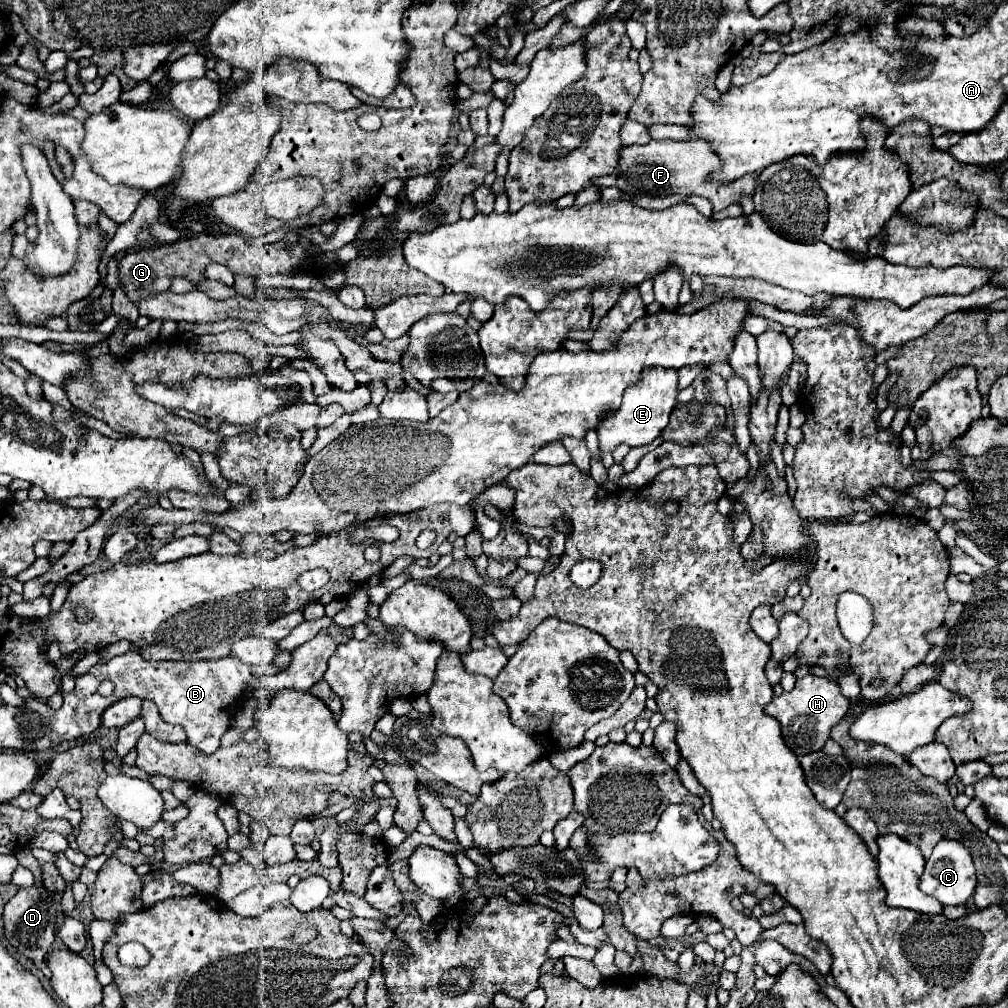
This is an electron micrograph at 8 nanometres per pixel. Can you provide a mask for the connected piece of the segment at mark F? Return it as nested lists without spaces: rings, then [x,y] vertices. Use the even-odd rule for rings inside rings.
[[[651,140],[645,146],[625,146],[621,150],[619,166],[613,174],[595,178],[595,186],[615,186],[621,192],[635,196],[703,196],[711,202],[713,210],[725,210],[731,204],[737,204],[741,196],[755,194],[755,182],[759,182],[759,170],[755,174],[747,174],[733,182],[719,182],[711,176],[721,170],[721,158],[711,150],[711,142],[707,140]]]

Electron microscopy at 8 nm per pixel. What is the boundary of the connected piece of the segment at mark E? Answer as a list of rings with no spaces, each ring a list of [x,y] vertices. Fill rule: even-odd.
[[[643,370],[643,378],[631,388],[625,390],[623,402],[611,418],[605,418],[603,424],[597,428],[599,434],[599,448],[601,452],[613,452],[615,446],[643,446],[653,442],[663,428],[669,424],[669,416],[677,402],[677,372],[675,370]]]

